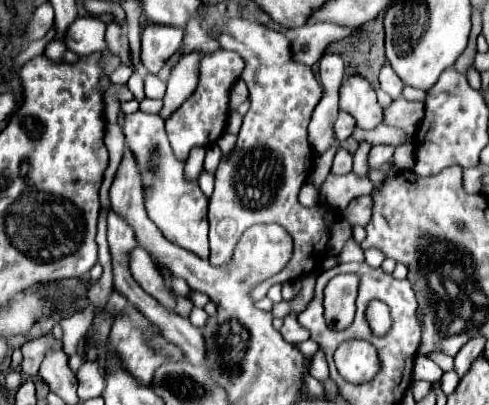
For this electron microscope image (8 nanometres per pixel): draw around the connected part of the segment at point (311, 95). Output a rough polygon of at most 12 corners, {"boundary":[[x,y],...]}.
{"boundary":[[238,18],[252,106],[216,170],[210,264],[254,224],[294,240],[256,302],[320,266],[334,214],[304,208],[322,88],[276,30]]}

